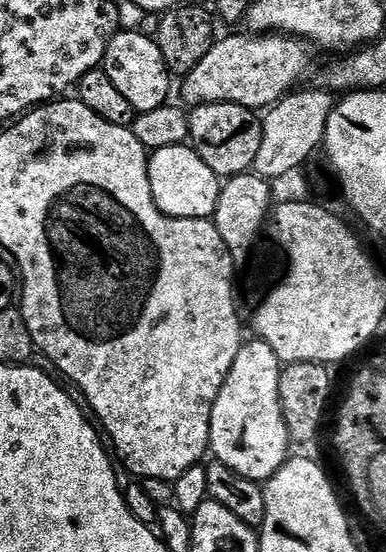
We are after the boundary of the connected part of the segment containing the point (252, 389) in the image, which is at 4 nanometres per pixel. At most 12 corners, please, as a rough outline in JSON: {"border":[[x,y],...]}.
{"border":[[241,347],[213,403],[214,460],[265,483],[293,442],[273,347]]}

